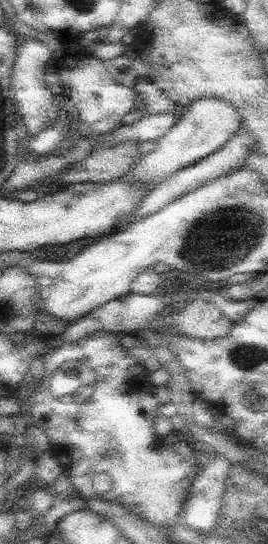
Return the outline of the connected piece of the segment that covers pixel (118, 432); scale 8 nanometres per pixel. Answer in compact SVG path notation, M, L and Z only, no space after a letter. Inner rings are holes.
M95 334L95 336L87 336L87 338L81 338L81 340L75 340L75 342L67 342L67 344L63 344L63 346L59 346L59 348L55 348L53 352L47 352L47 354L43 354L41 356L41 360L43 360L43 364L45 364L45 372L43 372L43 376L41 376L41 380L39 380L39 384L37 384L37 390L35 390L35 394L29 398L29 406L31 406L31 410L29 410L29 426L37 426L37 428L41 428L47 436L49 436L49 440L51 440L51 454L61 462L61 468L63 468L63 474L67 474L69 476L69 480L71 480L71 488L75 490L75 494L79 496L79 498L83 498L83 500L91 500L91 498L97 498L97 494L95 494L95 490L93 490L93 476L95 474L107 474L107 476L111 476L111 480L113 480L113 486L111 486L111 490L109 492L105 492L103 496L99 496L99 498L103 498L103 500L111 500L111 502L117 502L117 504L121 504L121 506L125 506L125 508L131 508L131 506L139 506L139 510L141 510L141 514L149 520L149 522L153 522L155 526L165 526L165 524L175 524L175 520L179 518L179 514L181 514L181 510L183 510L183 500L185 500L185 492L187 490L191 490L191 484L193 484L193 480L195 480L195 476L199 474L199 468L201 468L201 450L199 448L193 448L193 446L189 446L189 444L181 444L179 448L167 448L167 440L163 440L163 438L157 438L155 434L153 434L153 420L157 418L157 408L159 408L159 404L157 404L157 400L153 398L153 386L151 386L151 382L149 382L149 374L145 372L145 370L141 370L141 366L133 360L133 356L129 356L119 344L117 344L117 340L115 340L115 334L113 336L103 336L103 334ZM67 360L77 360L77 362L89 362L89 366L95 370L95 390L93 390L93 394L89 396L89 402L83 402L83 404L61 404L61 402L57 402L53 396L51 396L51 374L63 364L63 362L67 362Z

